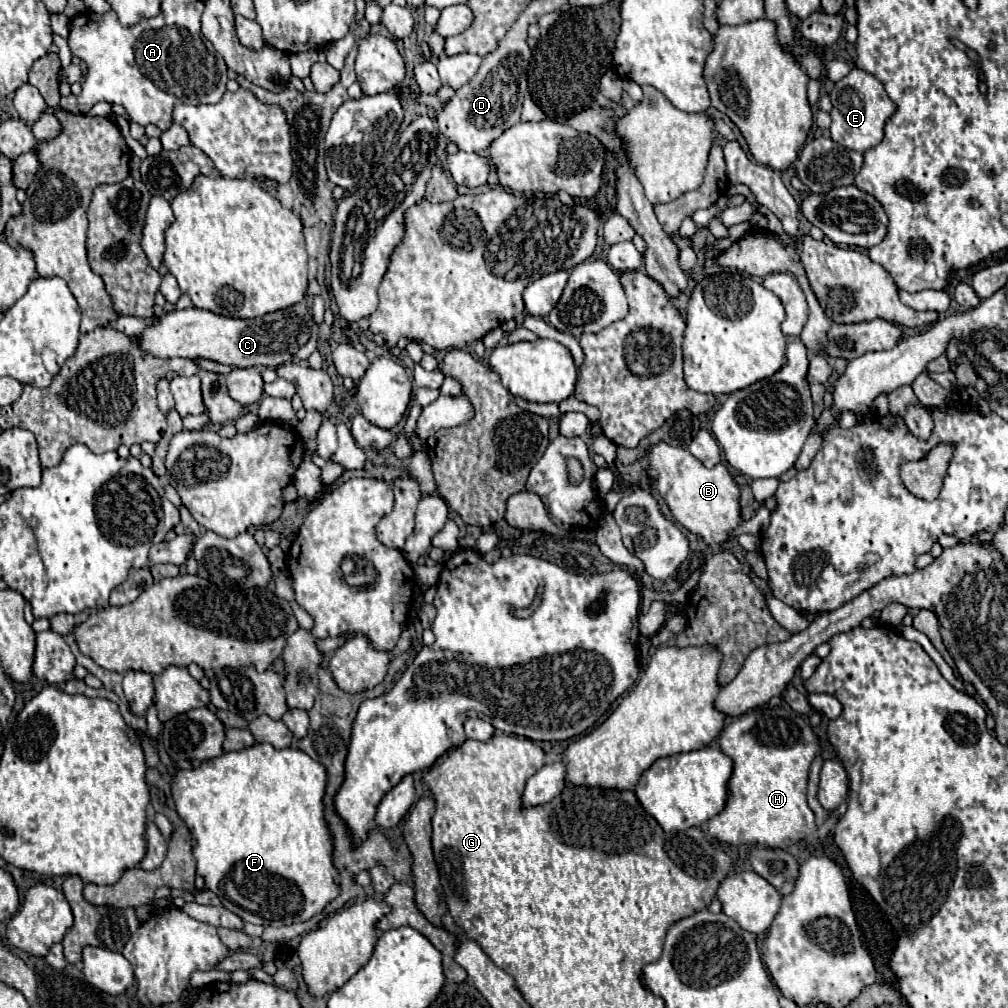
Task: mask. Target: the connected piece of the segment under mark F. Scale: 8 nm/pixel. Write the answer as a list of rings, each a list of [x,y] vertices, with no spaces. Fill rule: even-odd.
[[[270,743],[228,751],[216,759],[202,761],[190,771],[180,769],[172,775],[176,813],[194,839],[196,873],[204,877],[206,889],[216,893],[222,905],[242,921],[256,925],[300,923],[320,913],[338,895],[330,857],[332,843],[322,817],[324,787],[326,769],[320,763],[300,749],[274,749]]]

